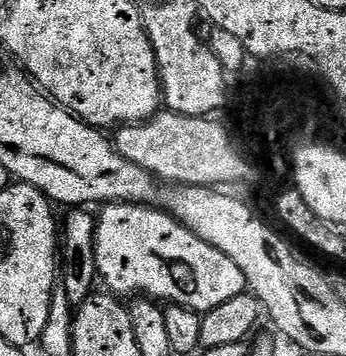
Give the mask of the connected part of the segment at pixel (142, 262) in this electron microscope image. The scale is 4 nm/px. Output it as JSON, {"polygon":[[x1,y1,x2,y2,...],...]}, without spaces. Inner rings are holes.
{"polygon":[[106,203,101,209,102,214,99,212,96,217,96,267,101,284,119,298,141,295,205,315,220,307,220,303,247,292,240,267,170,213,153,205,125,203]]}

